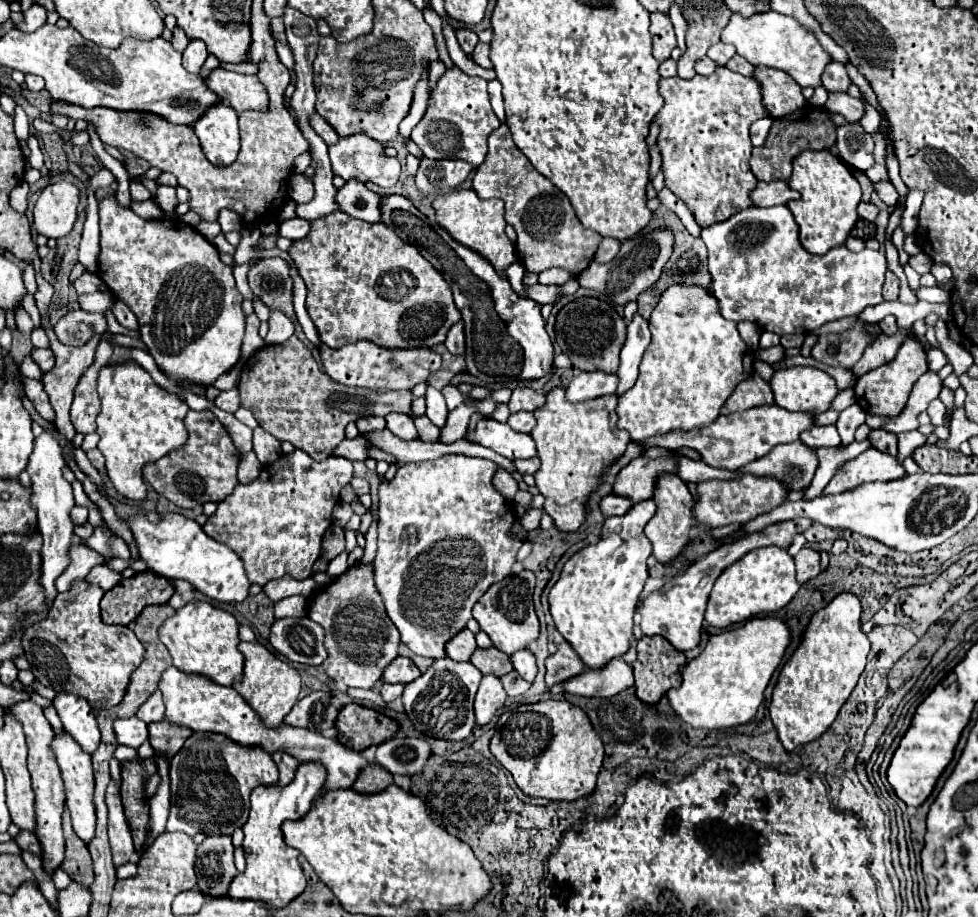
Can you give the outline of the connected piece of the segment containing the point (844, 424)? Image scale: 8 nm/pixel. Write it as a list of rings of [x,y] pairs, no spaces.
[[[858,403],[850,405],[850,409],[844,409],[840,413],[840,417],[836,421],[836,427],[838,427],[838,433],[840,433],[844,445],[854,441],[854,433],[864,423],[864,419],[866,419],[866,413],[858,407]]]

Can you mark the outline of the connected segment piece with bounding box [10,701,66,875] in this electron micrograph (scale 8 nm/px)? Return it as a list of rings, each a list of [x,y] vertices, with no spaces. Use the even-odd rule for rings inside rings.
[[[22,701],[14,707],[10,707],[14,711],[14,717],[22,723],[24,733],[26,733],[26,743],[28,743],[28,771],[32,777],[32,791],[36,795],[34,799],[34,811],[36,811],[36,831],[34,835],[40,841],[42,847],[42,869],[48,875],[54,875],[54,871],[62,865],[64,859],[64,835],[62,835],[62,811],[64,811],[64,783],[60,777],[60,767],[56,763],[54,751],[50,747],[52,739],[54,739],[54,731],[50,727],[50,723],[46,721],[42,709],[34,703],[34,701]]]

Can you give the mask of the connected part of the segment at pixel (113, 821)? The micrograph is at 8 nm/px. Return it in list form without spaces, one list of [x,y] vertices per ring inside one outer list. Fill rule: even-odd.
[[[112,779],[106,787],[106,807],[108,807],[108,835],[110,835],[110,847],[114,865],[120,867],[134,859],[134,843],[132,843],[132,829],[124,815],[122,799],[120,799],[120,787]]]

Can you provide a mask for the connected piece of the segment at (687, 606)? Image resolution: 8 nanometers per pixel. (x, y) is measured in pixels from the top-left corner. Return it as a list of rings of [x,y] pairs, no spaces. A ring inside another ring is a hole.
[[[796,517],[796,519],[788,519],[782,523],[774,523],[770,527],[764,527],[762,531],[750,533],[750,535],[742,535],[730,543],[724,543],[722,547],[718,547],[718,551],[712,551],[710,555],[706,555],[702,561],[690,565],[684,573],[672,577],[670,581],[664,583],[664,587],[660,587],[658,591],[650,593],[642,605],[638,607],[638,613],[642,617],[640,627],[644,631],[644,635],[654,637],[660,635],[664,639],[668,639],[678,651],[688,651],[694,649],[700,643],[700,635],[702,635],[702,623],[704,623],[704,611],[706,611],[706,603],[712,591],[714,581],[718,579],[718,575],[732,565],[734,561],[738,561],[740,557],[744,557],[746,553],[750,553],[752,549],[758,547],[768,547],[768,545],[776,545],[776,547],[788,547],[788,543],[794,539],[794,535],[802,533],[804,529],[808,529],[812,525],[810,519],[806,517]]]

